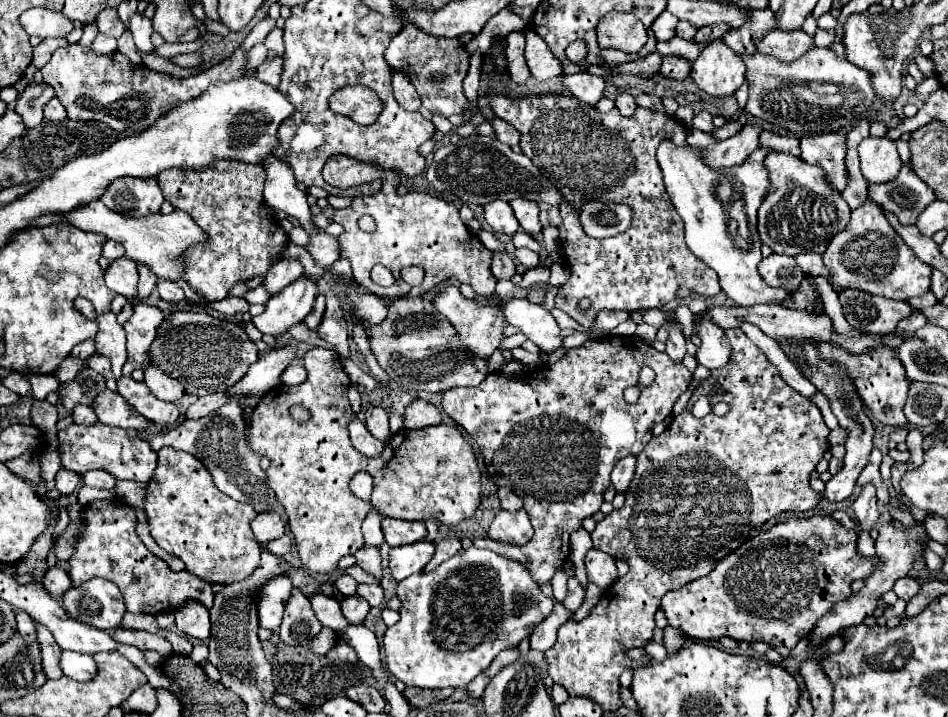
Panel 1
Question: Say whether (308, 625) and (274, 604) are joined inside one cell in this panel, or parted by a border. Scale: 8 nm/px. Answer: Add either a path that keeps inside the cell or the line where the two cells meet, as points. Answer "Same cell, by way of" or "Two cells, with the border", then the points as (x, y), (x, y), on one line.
Two cells, with the border (276, 632), (278, 631), (278, 628), (280, 628), (280, 624), (282, 623), (285, 607), (287, 606), (288, 600), (291, 598), (293, 589)

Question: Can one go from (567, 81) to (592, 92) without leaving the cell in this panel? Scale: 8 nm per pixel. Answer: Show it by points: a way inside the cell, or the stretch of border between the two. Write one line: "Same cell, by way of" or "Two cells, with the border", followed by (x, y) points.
Same cell, by way of (581, 83)

